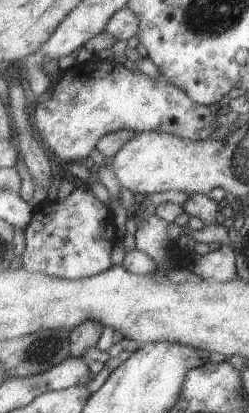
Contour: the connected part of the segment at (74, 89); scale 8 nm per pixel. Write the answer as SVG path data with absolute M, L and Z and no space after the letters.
M90 59L85 63L74 64L60 71L52 96L48 101L38 101L34 109L31 126L38 131L39 137L54 159L65 165L72 161L84 162L84 158L94 152L96 141L114 131L127 130L132 133L154 131L168 133L191 141L208 139L216 128L215 116L219 110L218 103L201 105L192 102L181 88L167 81L161 74L157 78L149 78L141 71L126 69L120 63Z

